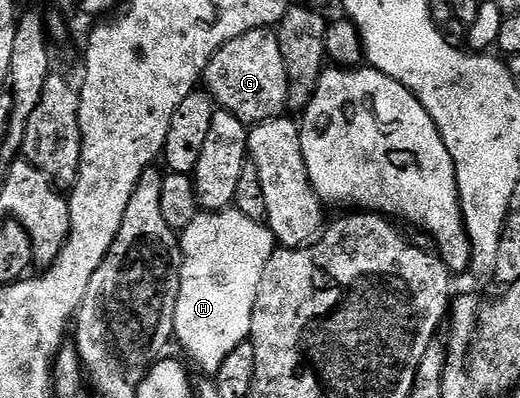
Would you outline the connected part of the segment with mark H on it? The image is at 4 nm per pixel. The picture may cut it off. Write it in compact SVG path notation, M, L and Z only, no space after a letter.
M227 208L217 212L202 212L180 234L182 247L182 279L180 296L176 300L174 338L186 349L186 354L203 370L203 375L217 375L220 364L235 348L250 337L252 312L264 276L264 264L274 254L274 233L262 222L244 216L239 210Z

